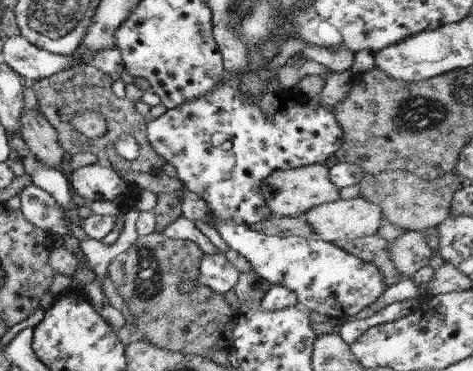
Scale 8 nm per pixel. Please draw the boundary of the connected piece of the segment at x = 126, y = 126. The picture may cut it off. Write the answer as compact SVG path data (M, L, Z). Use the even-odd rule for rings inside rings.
M77 65L46 79L34 80L29 85L37 101L36 110L46 118L46 121L56 132L59 146L66 156L91 153L97 160L117 171L132 170L138 173L160 171L165 161L160 156L157 156L147 144L145 134L147 118L135 112L135 106L130 100L116 98L111 92L112 83L113 81L108 76L100 73L100 70L93 68L91 65ZM80 111L94 111L105 118L107 130L102 137L86 139L84 136L76 133L69 121L74 113ZM121 134L129 134L137 141L140 148L139 156L133 161L126 161L115 153L113 142Z

